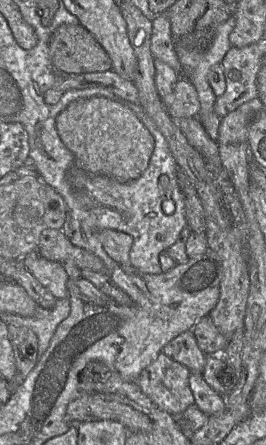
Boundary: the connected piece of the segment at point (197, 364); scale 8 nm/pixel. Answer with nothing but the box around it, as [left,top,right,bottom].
[162,330,206,374]

